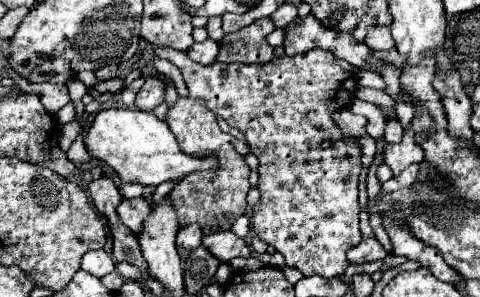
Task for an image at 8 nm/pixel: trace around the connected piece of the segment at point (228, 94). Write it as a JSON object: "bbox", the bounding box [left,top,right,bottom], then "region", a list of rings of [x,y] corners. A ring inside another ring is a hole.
{"bbox":[155,46,363,278],"region":[[[155,46],[155,56],[157,58],[167,58],[171,60],[183,74],[185,78],[185,84],[189,88],[189,96],[191,98],[203,98],[207,102],[207,108],[209,110],[215,110],[215,114],[219,114],[221,118],[227,120],[229,126],[233,128],[239,128],[245,136],[247,136],[247,144],[251,148],[251,152],[259,158],[259,192],[261,192],[261,204],[257,204],[253,208],[253,230],[267,242],[271,244],[277,252],[283,254],[287,266],[295,266],[299,268],[305,276],[311,276],[311,274],[319,274],[319,276],[325,276],[325,278],[335,278],[335,276],[343,276],[345,268],[349,266],[349,260],[345,258],[347,250],[357,246],[361,242],[361,230],[359,230],[359,204],[357,204],[357,196],[359,196],[359,174],[361,174],[361,168],[363,168],[363,162],[361,162],[361,146],[359,146],[359,140],[353,138],[353,136],[345,136],[343,130],[335,124],[333,120],[333,114],[341,110],[341,104],[337,102],[335,96],[331,94],[351,94],[347,90],[357,90],[357,78],[343,70],[337,62],[337,58],[333,54],[327,54],[325,50],[311,50],[307,54],[297,54],[297,56],[275,56],[271,62],[267,64],[223,64],[223,62],[213,62],[211,66],[199,66],[199,62],[193,62],[185,52],[181,50],[175,50],[171,46]]]}

